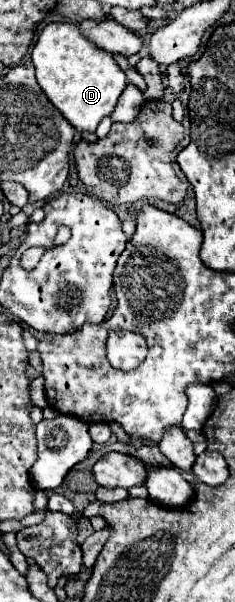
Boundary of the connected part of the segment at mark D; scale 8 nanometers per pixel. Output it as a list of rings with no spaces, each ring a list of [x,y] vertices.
[[[48,23],[32,49],[32,63],[36,67],[38,85],[76,131],[94,133],[98,123],[114,111],[126,87],[124,71],[116,65],[112,55],[86,41],[72,23]]]

